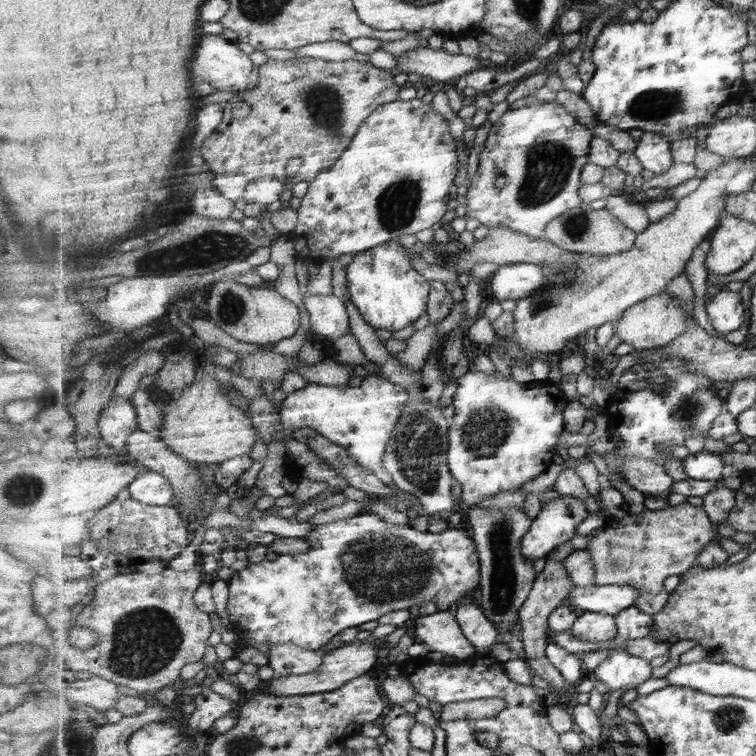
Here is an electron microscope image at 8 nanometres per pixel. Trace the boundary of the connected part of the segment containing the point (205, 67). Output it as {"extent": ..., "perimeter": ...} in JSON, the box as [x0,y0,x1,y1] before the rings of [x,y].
{"extent":[194,35,254,95],"perimeter":[[[205,35],[198,45],[194,78],[211,83],[217,92],[230,90],[236,95],[246,91],[254,72],[254,62],[238,43],[218,35]]]}

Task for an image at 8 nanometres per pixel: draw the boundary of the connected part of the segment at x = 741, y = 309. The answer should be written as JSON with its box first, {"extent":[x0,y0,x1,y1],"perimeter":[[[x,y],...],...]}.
{"extent":[706,289,748,336],"perimeter":[[[726,289],[719,292],[706,303],[706,307],[714,328],[722,336],[736,332],[746,324],[748,308],[740,291]]]}

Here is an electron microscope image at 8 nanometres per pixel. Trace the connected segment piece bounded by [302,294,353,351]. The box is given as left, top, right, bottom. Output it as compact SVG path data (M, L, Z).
M306 295L306 304L302 306L311 316L312 325L322 333L328 342L330 351L334 342L352 331L349 306L335 295Z

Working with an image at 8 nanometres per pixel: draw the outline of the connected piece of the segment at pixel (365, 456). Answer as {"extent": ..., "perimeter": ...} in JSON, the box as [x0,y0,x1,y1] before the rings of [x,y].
{"extent":[281,374,412,484],"perimeter":[[[371,374],[359,386],[309,383],[304,390],[287,396],[281,408],[284,430],[292,436],[299,428],[312,427],[349,450],[362,468],[392,484],[395,480],[386,470],[385,456],[389,452],[390,441],[394,440],[394,432],[397,432],[398,421],[405,416],[406,405],[410,404],[412,396],[402,385]]]}

